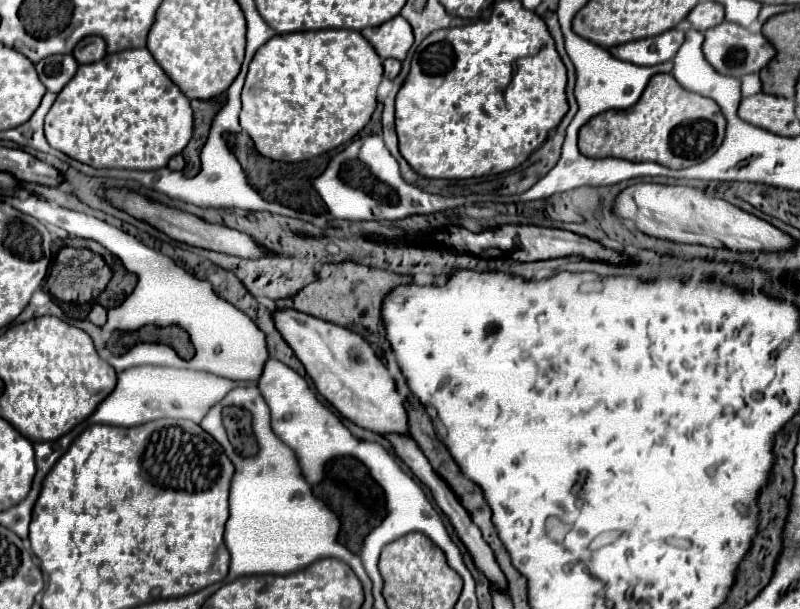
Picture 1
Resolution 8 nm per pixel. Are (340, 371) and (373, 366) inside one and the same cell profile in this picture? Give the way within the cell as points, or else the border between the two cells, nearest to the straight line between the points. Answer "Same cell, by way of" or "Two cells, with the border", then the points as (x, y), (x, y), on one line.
Same cell, by way of (356, 376)

